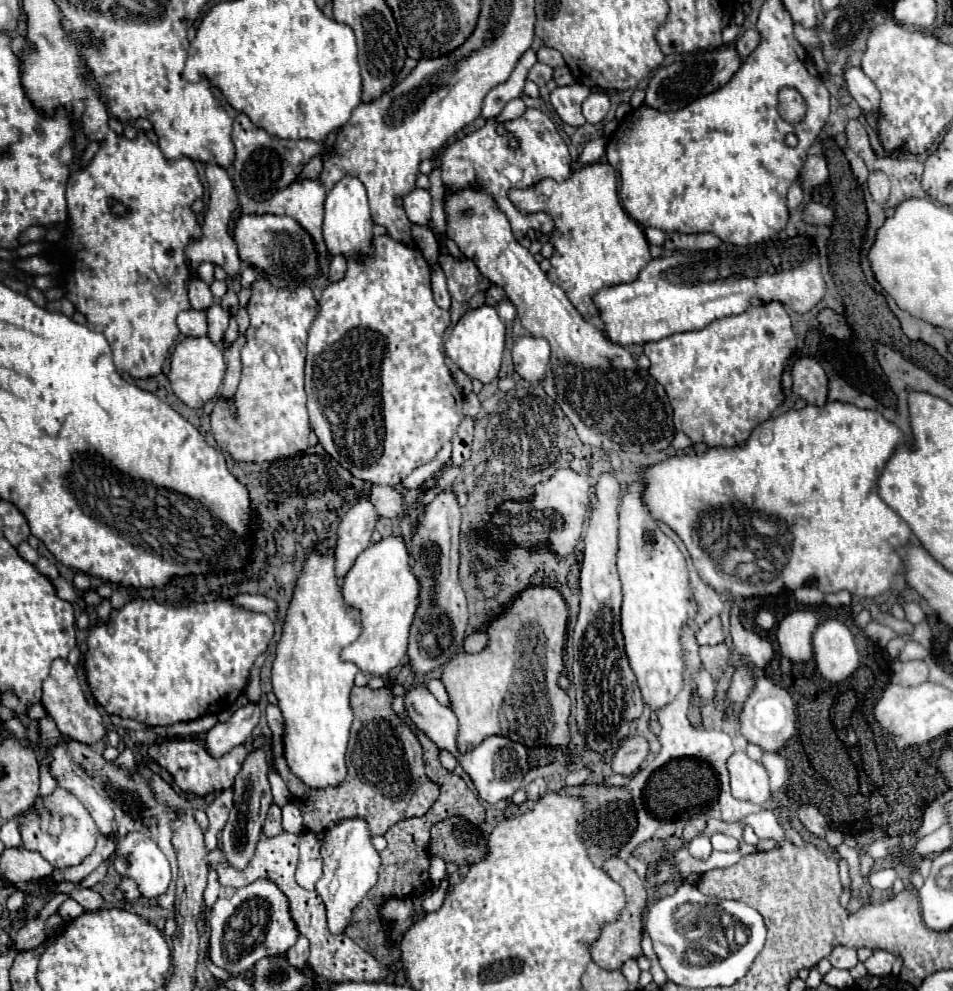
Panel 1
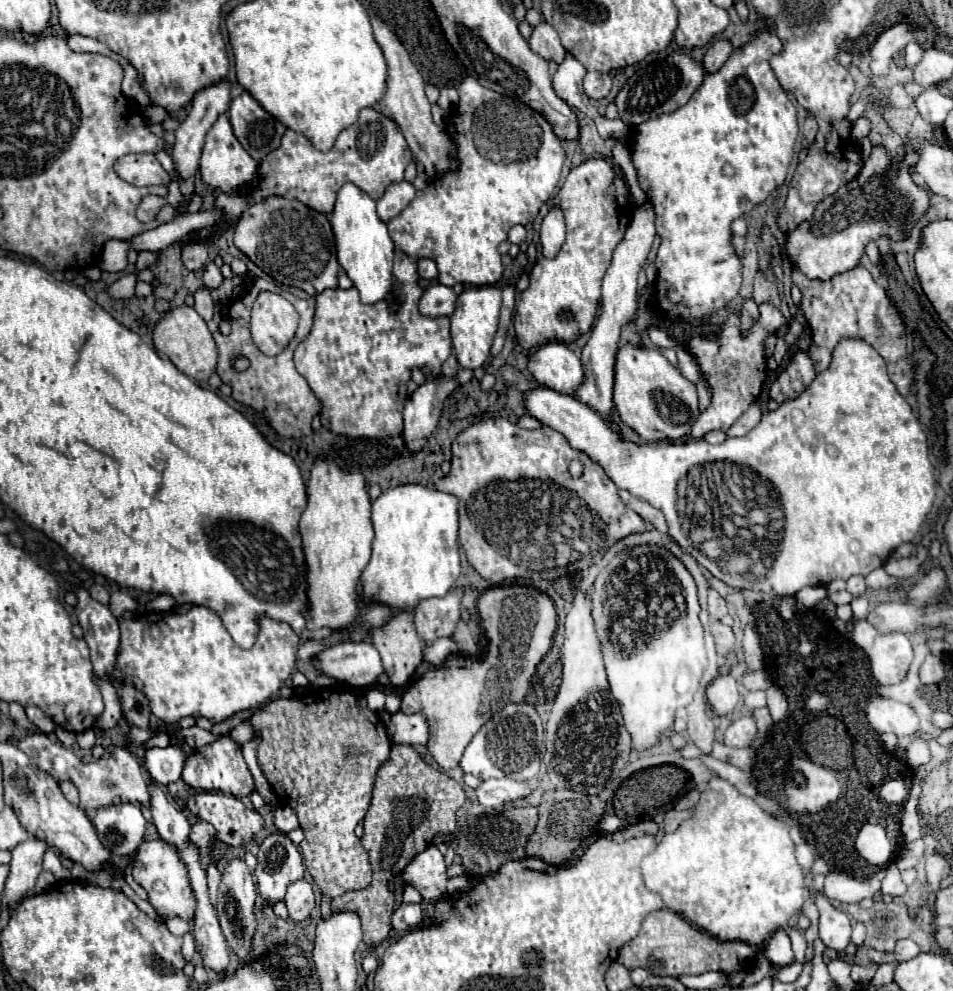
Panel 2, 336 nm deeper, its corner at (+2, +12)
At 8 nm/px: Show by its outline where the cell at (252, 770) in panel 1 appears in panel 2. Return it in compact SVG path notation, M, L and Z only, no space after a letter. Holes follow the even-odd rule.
M230 860L224 866L220 888L218 888L218 904L216 904L218 920L222 934L230 946L230 950L240 958L240 962L248 962L252 958L252 936L256 932L256 886L246 868L244 860Z

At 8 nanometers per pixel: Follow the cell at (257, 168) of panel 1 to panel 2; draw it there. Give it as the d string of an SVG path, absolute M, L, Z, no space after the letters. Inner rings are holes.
M242 92L232 100L228 110L232 128L244 150L256 160L262 162L266 154L280 146L284 126L270 116L248 92Z

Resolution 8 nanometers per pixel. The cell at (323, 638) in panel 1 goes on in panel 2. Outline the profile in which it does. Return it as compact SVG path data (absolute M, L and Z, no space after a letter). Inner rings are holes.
M332 458L314 460L308 480L308 506L300 518L300 534L308 564L308 628L344 628L356 618L356 586L370 560L374 538L370 496L360 472L344 472Z

